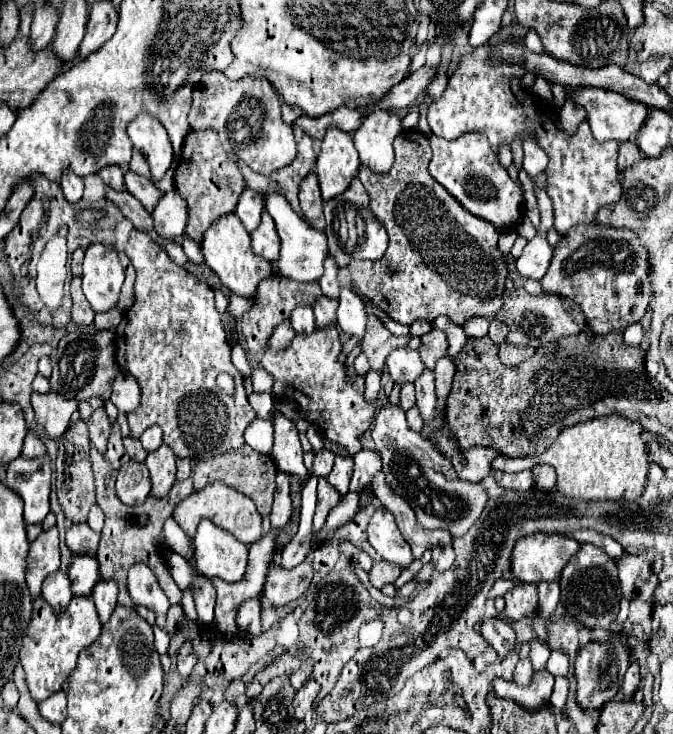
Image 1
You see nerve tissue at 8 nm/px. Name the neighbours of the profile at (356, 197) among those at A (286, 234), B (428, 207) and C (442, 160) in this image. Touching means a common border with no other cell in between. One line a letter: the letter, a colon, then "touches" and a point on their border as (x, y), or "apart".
A: touches (326, 241)
B: touches (377, 220)
C: apart

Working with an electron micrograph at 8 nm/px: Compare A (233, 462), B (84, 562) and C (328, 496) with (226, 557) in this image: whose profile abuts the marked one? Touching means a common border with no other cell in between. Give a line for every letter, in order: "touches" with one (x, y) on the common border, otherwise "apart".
A: apart
B: apart
C: apart

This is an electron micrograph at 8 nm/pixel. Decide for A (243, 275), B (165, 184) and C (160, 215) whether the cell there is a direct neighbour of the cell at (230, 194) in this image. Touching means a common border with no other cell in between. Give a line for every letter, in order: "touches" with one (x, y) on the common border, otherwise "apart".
A: touches (212, 222)
B: touches (174, 176)
C: touches (186, 205)

